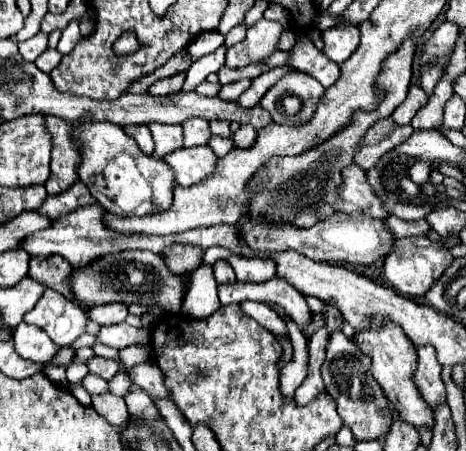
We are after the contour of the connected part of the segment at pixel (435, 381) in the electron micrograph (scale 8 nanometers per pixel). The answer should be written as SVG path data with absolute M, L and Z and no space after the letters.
M422 346L422 348L416 348L416 352L418 352L418 370L414 374L414 382L420 394L432 408L446 404L446 386L440 380L442 366L436 360L434 348Z

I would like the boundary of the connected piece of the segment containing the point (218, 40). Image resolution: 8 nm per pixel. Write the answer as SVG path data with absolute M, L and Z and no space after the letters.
M216 30L202 33L197 37L198 38L192 41L186 48L192 62L195 62L198 58L210 52L214 52L214 50L224 42L224 36Z

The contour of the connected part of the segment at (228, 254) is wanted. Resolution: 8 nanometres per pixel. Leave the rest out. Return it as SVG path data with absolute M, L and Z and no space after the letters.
M220 246L208 248L204 254L204 262L214 264L218 260L227 261L232 266L237 280L242 282L261 283L276 276L276 262L268 262L266 258L246 258L232 250L220 250Z

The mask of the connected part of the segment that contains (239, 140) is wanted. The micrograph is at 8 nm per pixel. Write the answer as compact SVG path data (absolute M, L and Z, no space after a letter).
M242 124L238 128L238 132L232 136L232 140L234 140L234 146L238 146L238 148L250 148L256 140L256 130L248 124Z

